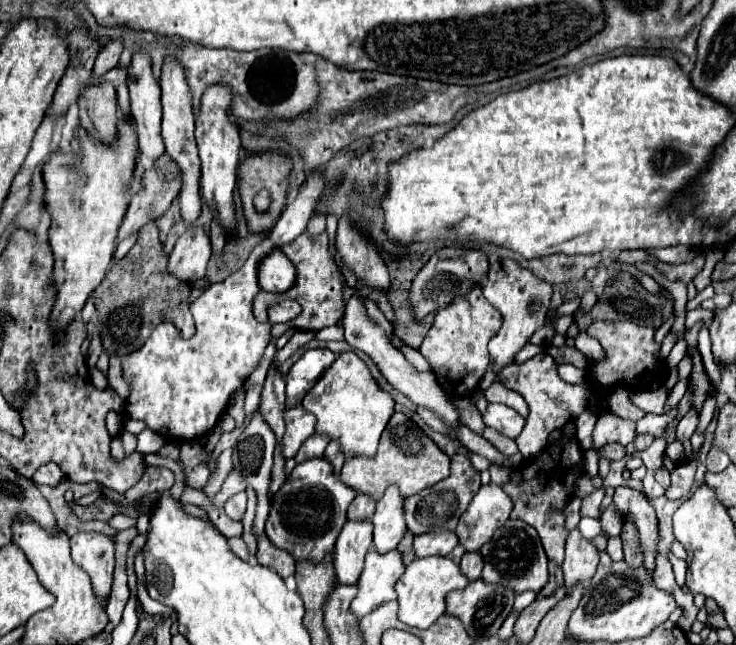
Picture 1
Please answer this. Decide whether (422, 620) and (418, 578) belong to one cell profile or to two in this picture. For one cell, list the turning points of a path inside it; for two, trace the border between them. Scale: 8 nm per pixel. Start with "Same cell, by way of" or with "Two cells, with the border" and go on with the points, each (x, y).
Same cell, by way of (423, 599)

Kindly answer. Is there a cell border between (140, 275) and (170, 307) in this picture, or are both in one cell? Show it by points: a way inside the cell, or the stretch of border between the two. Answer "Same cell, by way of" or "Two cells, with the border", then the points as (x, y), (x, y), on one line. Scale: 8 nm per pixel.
Same cell, by way of (145, 289)

